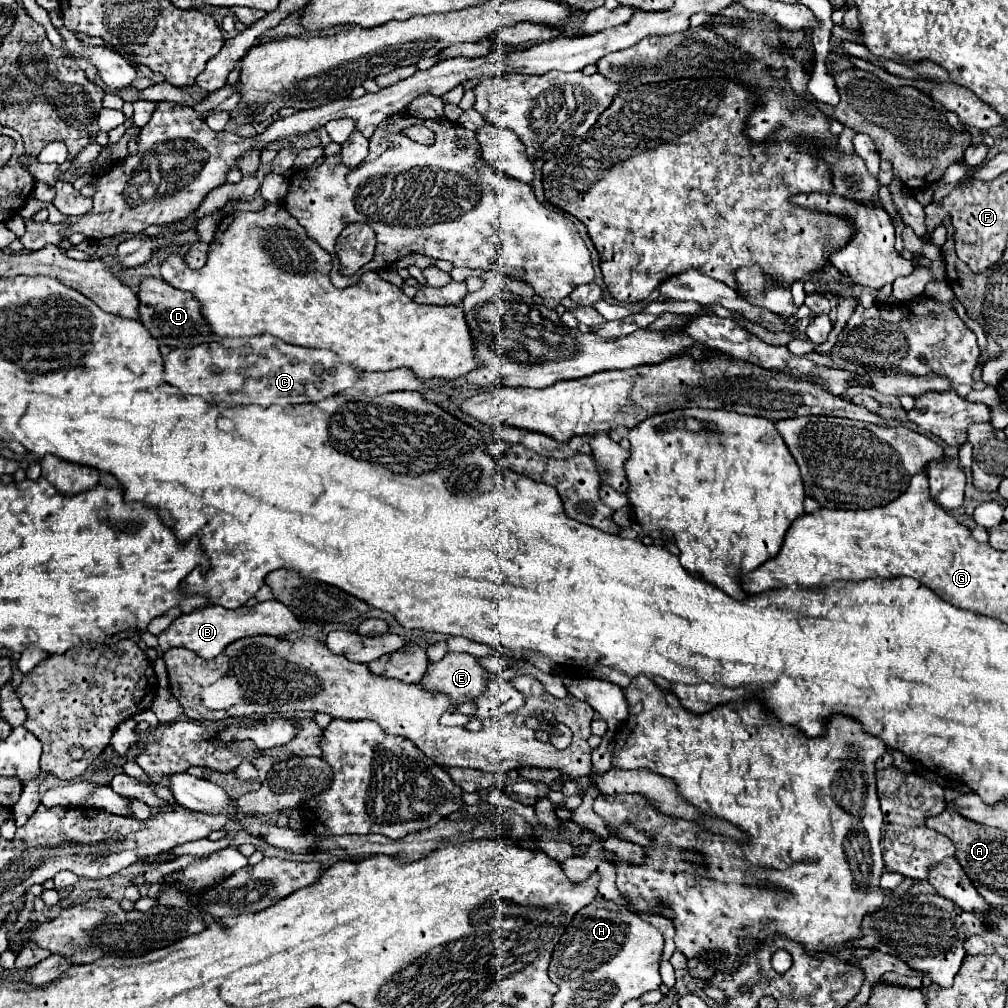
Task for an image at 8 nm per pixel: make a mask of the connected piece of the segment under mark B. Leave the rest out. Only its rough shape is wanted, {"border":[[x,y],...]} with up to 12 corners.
{"border":[[280,601],[204,607],[180,615],[160,649],[214,659],[254,635],[284,637],[302,623]]}

